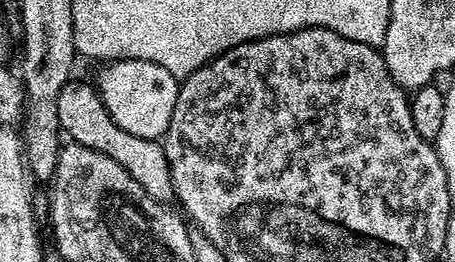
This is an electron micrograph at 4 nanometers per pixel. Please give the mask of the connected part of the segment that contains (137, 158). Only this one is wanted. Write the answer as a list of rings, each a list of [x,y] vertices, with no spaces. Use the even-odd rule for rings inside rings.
[[[71,80],[60,88],[60,96],[56,100],[56,116],[61,133],[66,134],[71,143],[92,148],[96,152],[104,152],[104,156],[112,156],[124,172],[136,180],[157,202],[169,203],[174,195],[174,181],[172,172],[168,168],[168,156],[165,145],[161,141],[153,142],[144,140],[142,136],[132,136],[132,132],[124,132],[116,120],[102,106],[102,97],[98,95],[97,89],[86,82]]]

